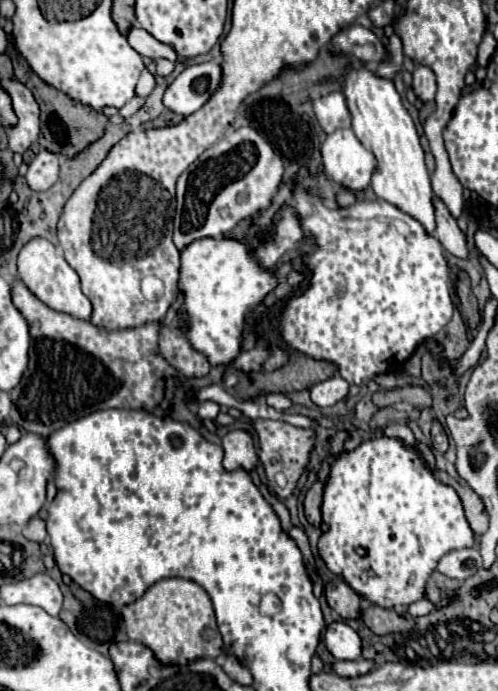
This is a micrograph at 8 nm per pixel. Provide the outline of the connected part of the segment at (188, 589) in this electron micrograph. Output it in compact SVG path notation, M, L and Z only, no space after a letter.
M161 579L143 597L123 607L123 621L129 639L143 643L155 653L161 665L191 665L203 657L219 657L223 639L215 621L213 603L207 591L189 579Z

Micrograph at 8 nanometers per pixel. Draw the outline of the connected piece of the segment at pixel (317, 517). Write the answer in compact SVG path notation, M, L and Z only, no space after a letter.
M317 481L311 485L311 489L305 495L303 507L305 507L305 517L313 527L321 525L321 497L323 497L323 481Z

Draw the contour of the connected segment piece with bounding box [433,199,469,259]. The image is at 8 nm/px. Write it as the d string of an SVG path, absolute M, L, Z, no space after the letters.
M435 199L435 209L437 209L437 229L433 235L437 237L437 241L455 257L469 259L467 235L459 229L457 221L451 217L451 213L445 209L445 205L441 205L441 201L437 201L437 199Z

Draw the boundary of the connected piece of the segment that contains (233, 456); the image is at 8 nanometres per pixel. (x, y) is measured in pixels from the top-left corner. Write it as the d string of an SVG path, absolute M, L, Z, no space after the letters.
M233 429L223 437L223 449L225 449L225 469L233 471L237 467L243 467L251 471L257 465L257 451L253 445L253 435L245 429Z

